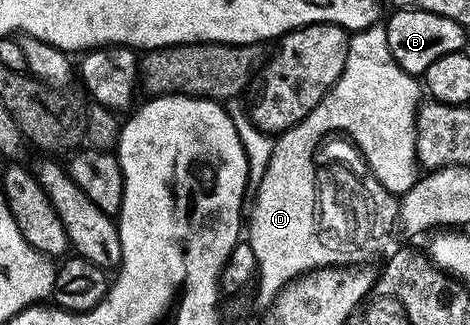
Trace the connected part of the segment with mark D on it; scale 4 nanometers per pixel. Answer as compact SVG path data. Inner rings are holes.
M371 26L363 28L355 31L353 35L350 36L348 58L344 62L344 70L340 74L340 78L336 83L334 83L329 94L324 97L324 99L321 100L314 109L311 110L308 114L308 118L301 120L295 128L290 128L287 132L281 133L281 135L273 141L274 149L270 155L268 166L257 177L258 189L256 189L255 192L253 189L252 192L252 200L254 196L254 205L252 205L251 208L249 205L248 208L248 241L252 250L255 251L255 257L258 260L256 292L266 292L266 296L270 296L270 292L281 292L283 288L291 283L291 281L302 276L300 271L298 271L298 268L302 268L305 273L310 272L308 267L306 267L306 264L310 264L310 252L298 252L298 232L302 232L302 236L307 236L308 234L312 234L314 232L309 228L309 225L315 219L316 198L318 194L317 174L315 172L316 162L314 162L314 151L317 150L318 143L320 143L321 140L329 134L329 132L347 132L347 134L354 139L355 146L362 151L362 156L366 159L367 166L370 167L370 171L368 171L369 175L382 183L391 192L391 194L401 198L411 187L413 187L415 181L418 180L420 176L420 165L416 157L418 155L418 109L423 103L423 100L424 88L420 83L419 77L408 75L408 73L396 62L396 58L392 58L392 50L388 50L388 34L386 33L385 27Z

